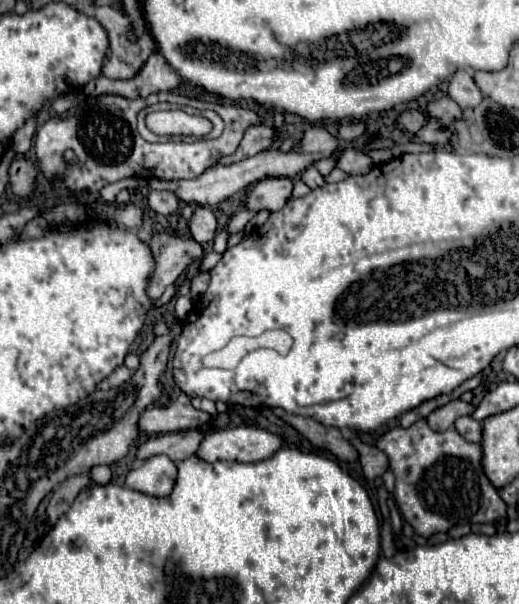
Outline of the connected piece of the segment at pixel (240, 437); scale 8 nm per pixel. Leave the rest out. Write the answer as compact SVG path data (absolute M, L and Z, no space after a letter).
M235 426L211 432L201 442L197 456L207 462L239 460L259 462L271 458L283 446L283 438L257 426Z

